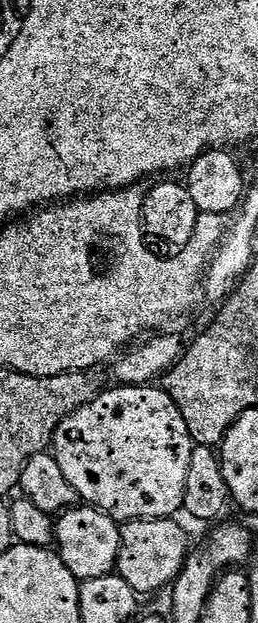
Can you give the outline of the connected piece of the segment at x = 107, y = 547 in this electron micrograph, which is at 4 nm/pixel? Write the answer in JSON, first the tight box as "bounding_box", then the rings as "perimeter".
{"bounding_box":[55,503,121,582],"perimeter":[[[81,503],[56,518],[55,552],[78,582],[110,576],[116,570],[120,546],[121,525],[101,509]]]}

